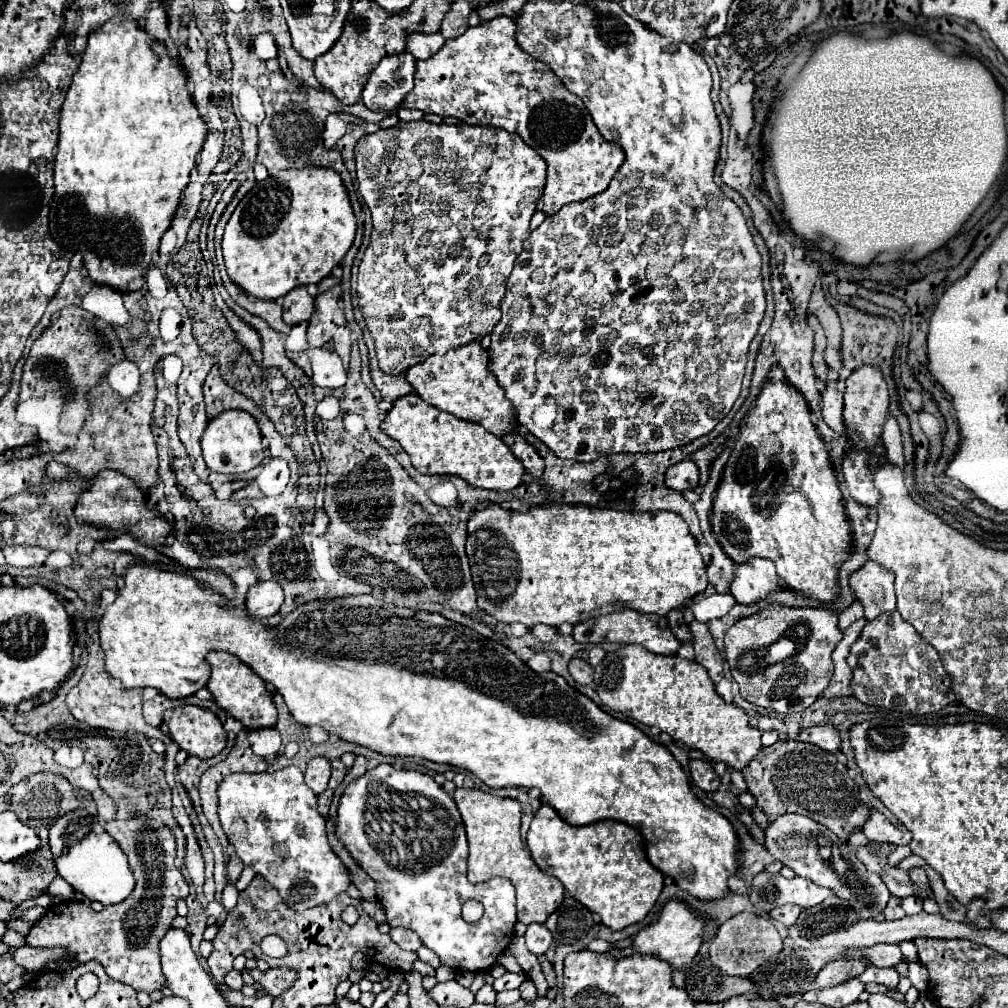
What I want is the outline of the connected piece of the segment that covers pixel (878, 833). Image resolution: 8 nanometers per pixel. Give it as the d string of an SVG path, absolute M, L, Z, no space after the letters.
M871 810L871 816L869 816L867 824L863 826L863 832L873 842L887 842L887 844L893 844L893 846L905 846L905 844L911 842L909 830L897 828L877 810Z

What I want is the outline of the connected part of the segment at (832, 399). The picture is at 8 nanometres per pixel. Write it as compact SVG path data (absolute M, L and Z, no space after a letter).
M829 380L821 394L821 412L829 428L843 434L843 380Z

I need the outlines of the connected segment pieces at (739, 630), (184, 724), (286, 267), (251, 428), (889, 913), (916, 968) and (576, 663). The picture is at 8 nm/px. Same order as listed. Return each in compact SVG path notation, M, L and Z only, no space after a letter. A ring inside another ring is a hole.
M775 606L733 624L725 634L725 658L735 682L739 684L741 696L755 706L779 714L793 714L809 708L833 676L831 652L843 636L837 628L837 618L839 616L829 608ZM781 638L795 642L795 654L779 664L765 664L765 650Z
M181 706L165 712L169 736L197 758L213 758L227 744L227 734L219 718L199 706Z
M305 168L279 172L277 176L257 182L255 188L239 202L231 220L227 222L221 246L227 274L233 284L243 288L243 292L253 298L277 300L297 286L319 284L323 278L327 278L349 252L355 232L357 218L351 210L349 194L341 182L341 176L331 172L331 168Z
M223 410L213 416L201 436L201 448L207 468L221 474L245 474L259 466L265 458L265 452L261 450L259 424L245 410Z
M893 896L893 898L889 900L889 904L887 904L887 908L885 908L885 912L883 912L883 914L885 914L885 918L887 918L887 920L897 920L901 914L905 914L905 912L903 912L903 908L901 908L901 900Z
M919 962L909 964L909 980L919 992L927 992L927 970Z
M573 658L569 662L569 672L571 672L573 680L577 684L581 684L581 686L587 686L587 684L593 682L593 668L585 660L581 660L581 658Z

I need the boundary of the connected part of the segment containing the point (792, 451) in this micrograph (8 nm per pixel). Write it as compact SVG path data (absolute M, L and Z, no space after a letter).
M767 382L753 406L753 410L749 412L747 416L747 422L745 426L741 426L741 432L737 436L737 442L735 442L735 448L731 452L731 458L729 462L725 464L725 470L723 470L723 476L721 476L721 482L719 482L719 488L717 488L717 494L715 494L715 500L713 500L713 532L715 532L715 538L719 540L721 548L725 550L725 554L735 562L735 564L745 564L747 560L751 558L769 558L775 562L777 566L777 574L779 578L783 580L785 588L789 590L797 590L797 592L803 592L815 600L819 600L821 604L831 604L837 600L839 596L839 568L841 564L851 556L853 552L853 536L851 536L851 524L849 524L849 518L845 514L845 506L843 506L843 496L841 496L841 490L839 490L839 482L837 482L837 474L835 474L835 468L833 468L833 462L831 462L831 456L827 452L827 446L823 444L819 432L815 432L815 424L811 424L811 412L807 412L807 402L803 400L803 396L799 396L795 392L795 388L791 388L787 382Z

